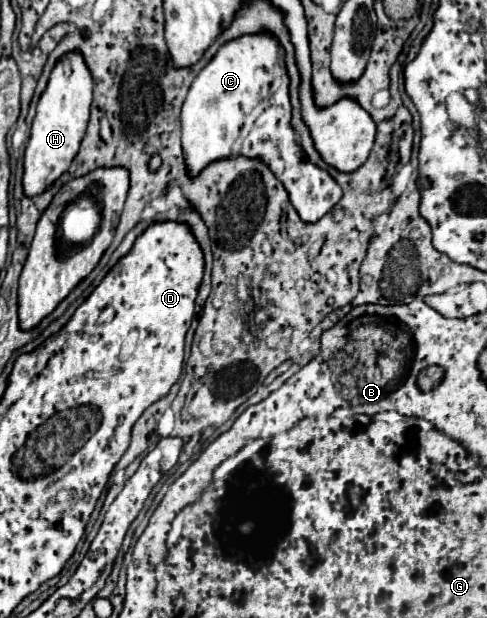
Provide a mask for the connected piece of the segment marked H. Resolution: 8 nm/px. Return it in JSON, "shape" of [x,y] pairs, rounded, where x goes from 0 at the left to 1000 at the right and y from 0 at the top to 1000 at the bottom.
{"shape":[[[144,86],[127,92],[99,131],[94,147],[82,157],[78,183],[66,199],[66,215],[53,231],[49,248],[49,316],[70,319],[107,303],[107,296],[140,277],[148,254],[156,254],[164,241],[164,228],[172,225],[181,189],[189,167],[189,121],[164,86]]]}

